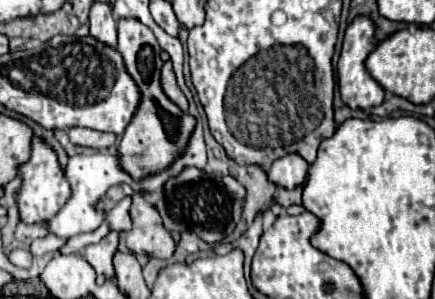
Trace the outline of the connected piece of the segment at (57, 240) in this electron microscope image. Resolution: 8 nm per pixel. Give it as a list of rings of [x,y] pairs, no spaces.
[[[46,235],[46,237],[42,237],[42,239],[36,239],[34,243],[32,243],[32,247],[30,247],[30,253],[34,255],[34,257],[38,257],[38,255],[44,255],[44,253],[54,253],[54,251],[58,251],[60,247],[64,247],[66,245],[66,239],[62,239],[62,237],[56,237],[56,235]]]

